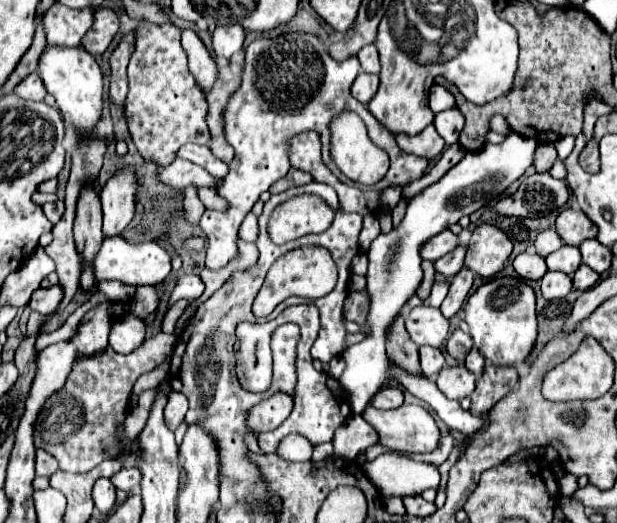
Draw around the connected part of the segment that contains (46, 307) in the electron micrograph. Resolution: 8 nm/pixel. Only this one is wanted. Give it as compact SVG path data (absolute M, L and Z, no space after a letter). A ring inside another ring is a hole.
M53 285L49 289L37 289L31 295L29 305L31 305L33 311L39 311L41 315L49 315L51 311L57 309L61 299L63 299L63 289L59 285Z

